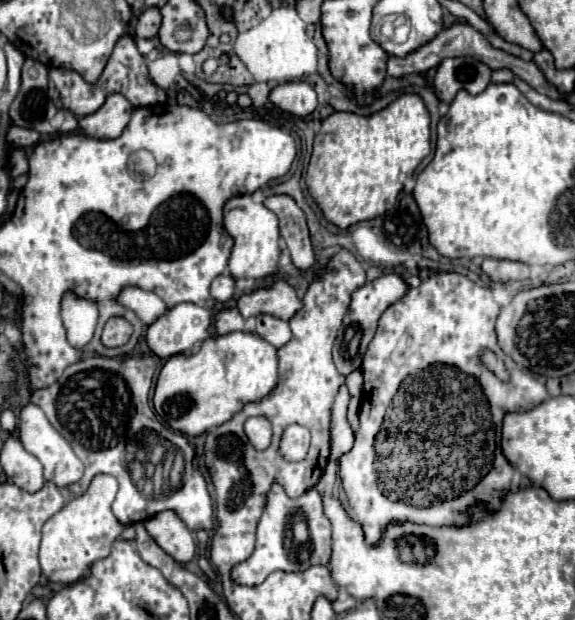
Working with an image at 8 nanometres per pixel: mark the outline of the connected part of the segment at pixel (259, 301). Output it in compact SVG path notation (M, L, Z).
M284 280L274 282L270 288L254 290L238 300L238 310L244 318L268 314L280 320L290 320L302 308L302 300L296 296L294 288Z

